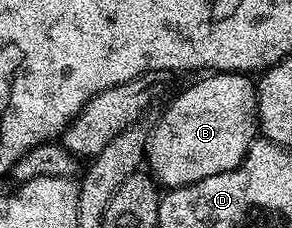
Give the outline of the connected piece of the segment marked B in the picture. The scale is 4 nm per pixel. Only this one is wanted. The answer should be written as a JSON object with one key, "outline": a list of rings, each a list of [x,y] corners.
{"outline":[[[215,72],[200,78],[203,79],[193,83],[188,90],[181,91],[179,95],[176,93],[170,99],[172,102],[168,104],[167,111],[160,116],[159,123],[150,127],[145,162],[148,167],[151,165],[150,173],[160,187],[188,186],[197,180],[205,180],[205,176],[217,176],[217,172],[237,168],[257,137],[259,95],[256,83],[248,75],[226,72]]]}

